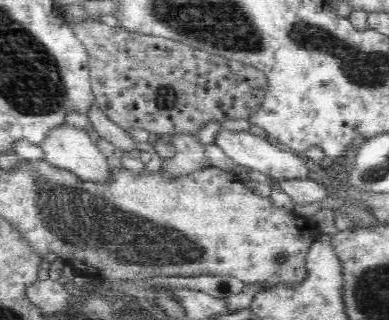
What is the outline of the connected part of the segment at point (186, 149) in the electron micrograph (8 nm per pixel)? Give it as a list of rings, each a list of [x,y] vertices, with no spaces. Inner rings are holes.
[[[172,137],[169,143],[176,148],[176,155],[162,162],[159,175],[165,181],[180,181],[200,169],[213,167],[212,159],[206,153],[206,144],[198,137]]]

